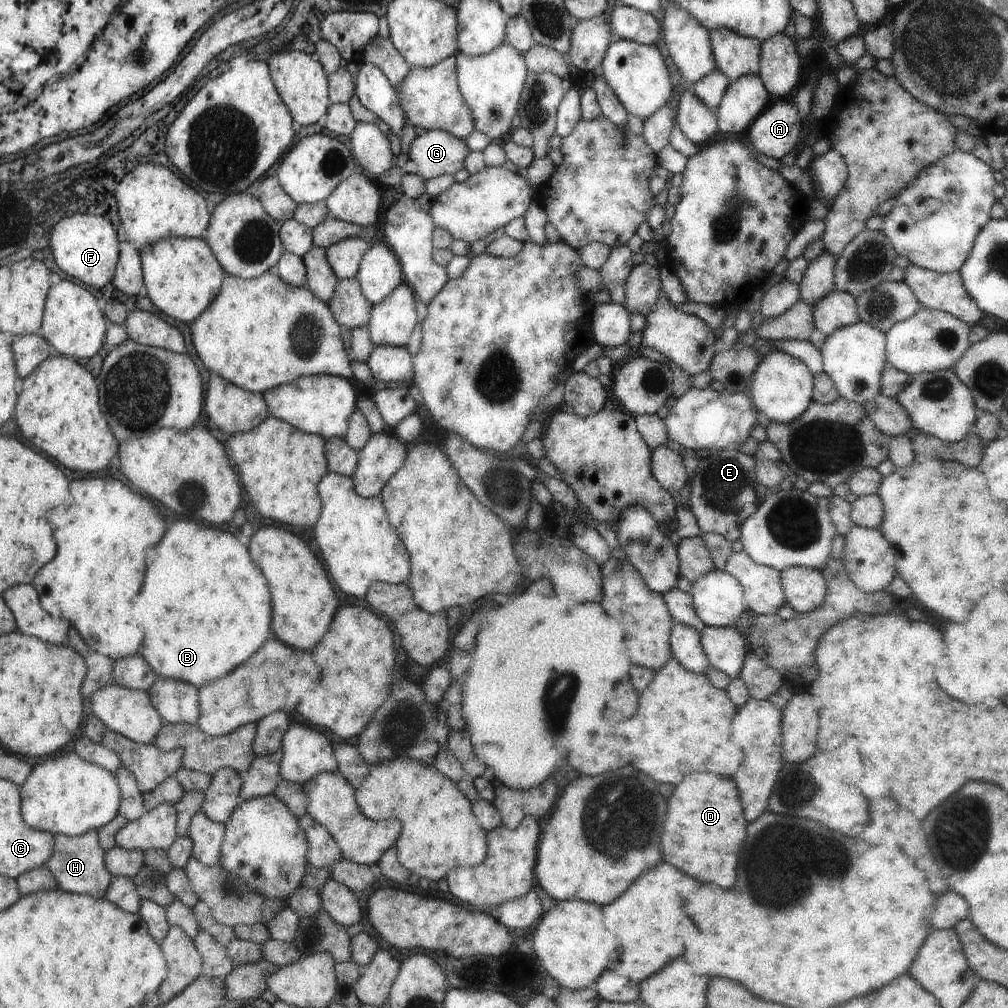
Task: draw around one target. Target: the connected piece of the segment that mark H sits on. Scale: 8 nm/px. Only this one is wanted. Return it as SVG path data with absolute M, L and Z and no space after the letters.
M96 829L90 830L81 836L54 835L54 856L45 865L53 873L62 890L85 894L99 899L104 899L109 891L110 883L113 882L113 875L106 868L105 850L100 846L98 832Z

